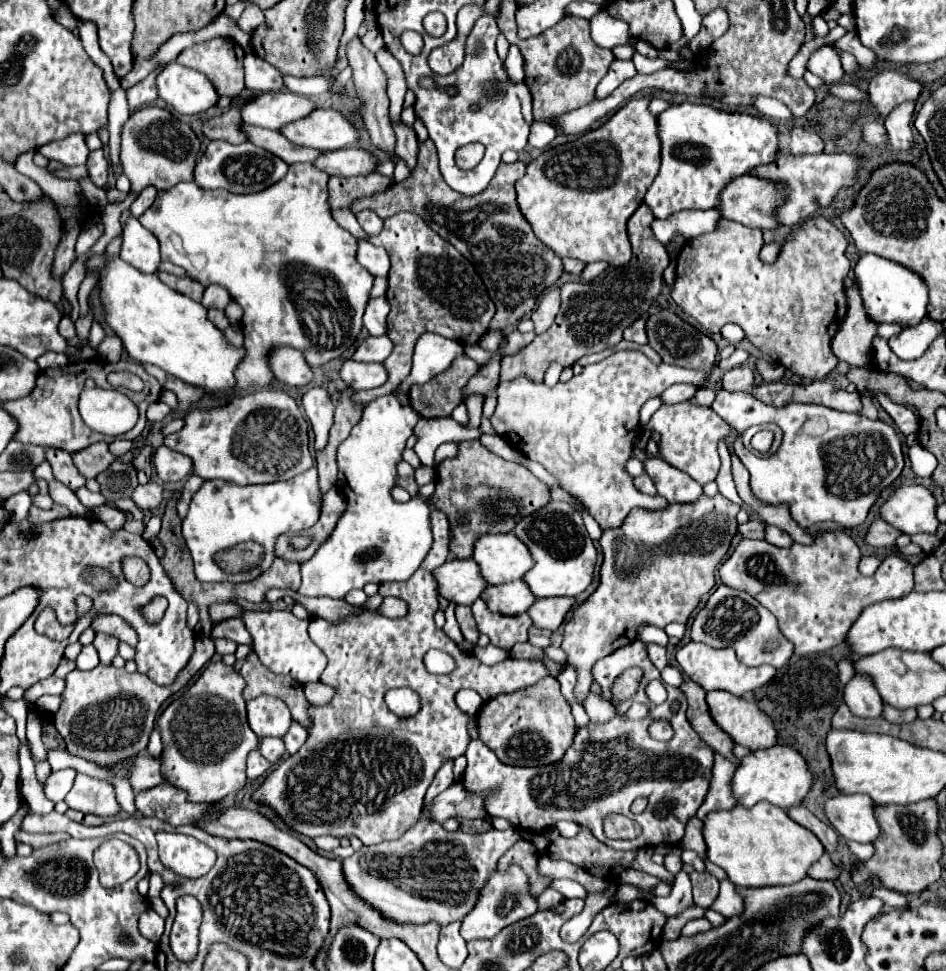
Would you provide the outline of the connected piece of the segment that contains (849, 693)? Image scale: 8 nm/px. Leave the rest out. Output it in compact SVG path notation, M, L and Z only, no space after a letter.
M854 673L852 679L844 687L844 703L858 717L880 717L882 715L882 699L874 681L866 673Z

